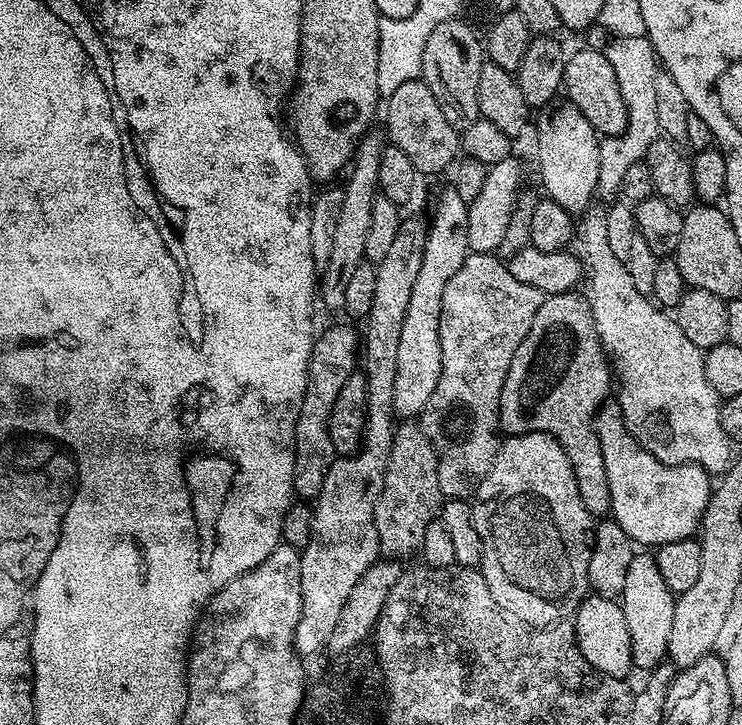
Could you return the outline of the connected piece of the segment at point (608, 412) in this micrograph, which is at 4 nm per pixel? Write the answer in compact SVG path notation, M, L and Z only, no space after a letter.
M609 398L596 413L596 433L598 442L602 442L602 462L606 462L606 482L610 482L611 519L616 521L632 540L633 545L652 544L659 546L666 542L687 540L697 535L700 521L708 499L712 497L713 477L699 464L663 464L654 458L630 434L626 422L622 419L622 410L615 399Z

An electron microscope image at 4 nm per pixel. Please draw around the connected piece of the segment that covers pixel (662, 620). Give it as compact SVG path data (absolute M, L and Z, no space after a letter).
M633 555L626 570L624 593L618 597L626 614L626 627L630 630L630 650L632 662L637 669L651 670L665 663L670 642L670 626L674 622L676 596L666 586L662 574L658 571L655 555Z

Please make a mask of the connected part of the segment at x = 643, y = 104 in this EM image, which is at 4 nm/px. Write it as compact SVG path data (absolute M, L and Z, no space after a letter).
M647 36L613 37L604 51L607 61L614 68L618 88L627 110L627 126L622 135L605 137L599 146L597 195L610 200L619 193L623 175L630 166L641 163L647 157L649 146L658 138L661 131L655 106L654 83L658 73L658 61Z

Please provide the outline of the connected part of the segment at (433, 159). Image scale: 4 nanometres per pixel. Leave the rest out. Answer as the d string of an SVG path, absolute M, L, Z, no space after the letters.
M424 80L402 82L394 94L386 97L388 104L388 136L387 139L398 146L414 162L417 173L421 177L432 176L435 172L451 169L461 155L460 132L450 122L446 122L442 114L442 106L438 106L438 98L430 94L430 86Z

